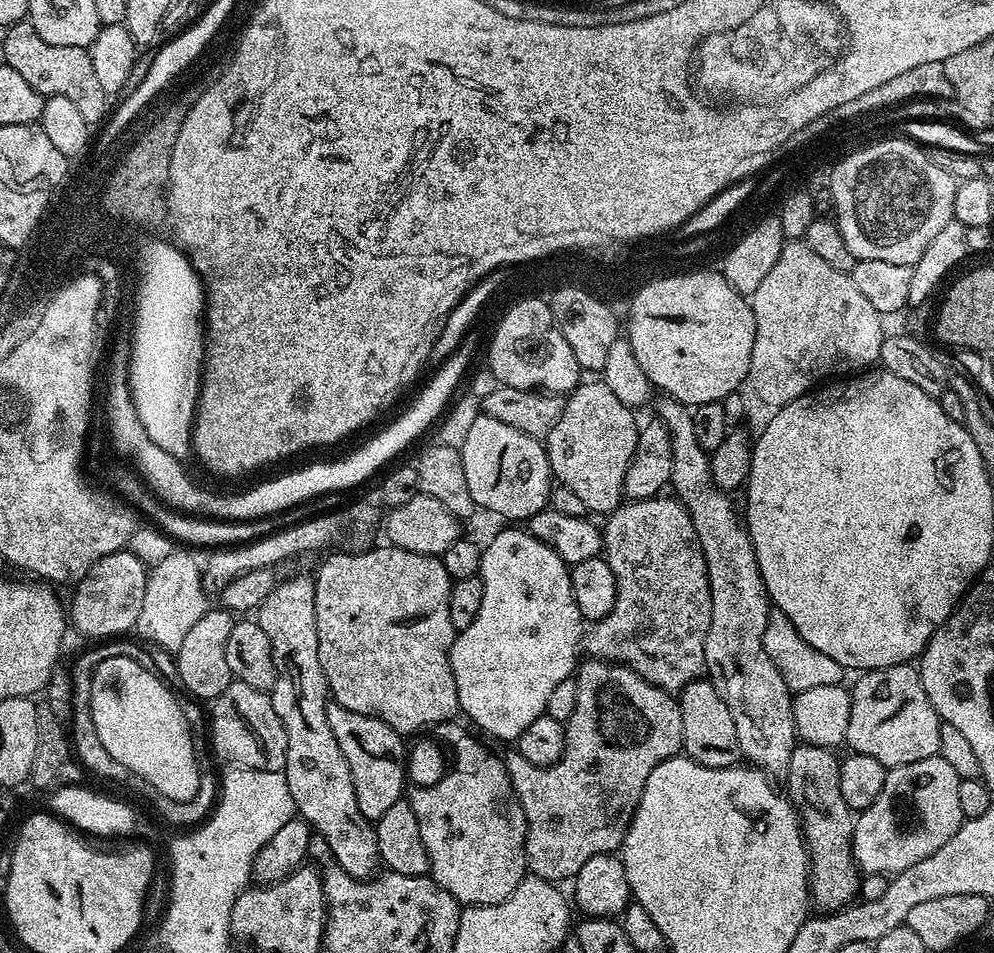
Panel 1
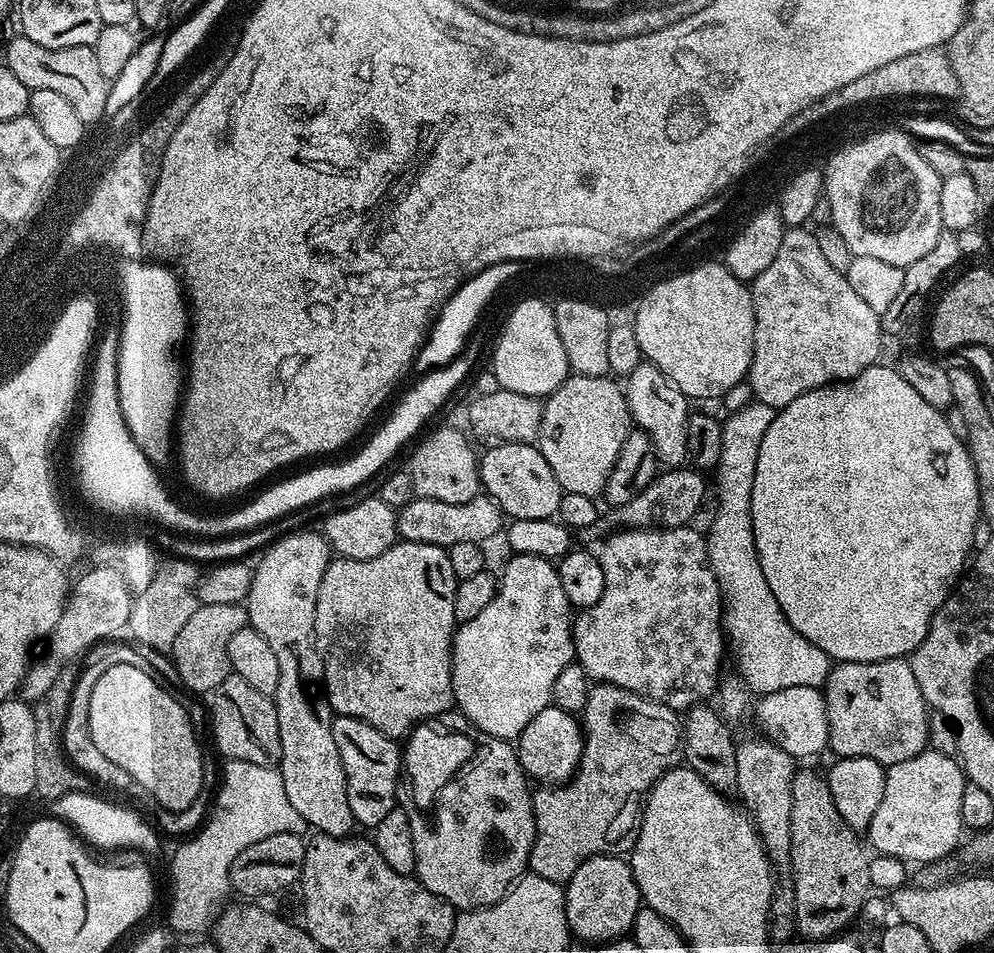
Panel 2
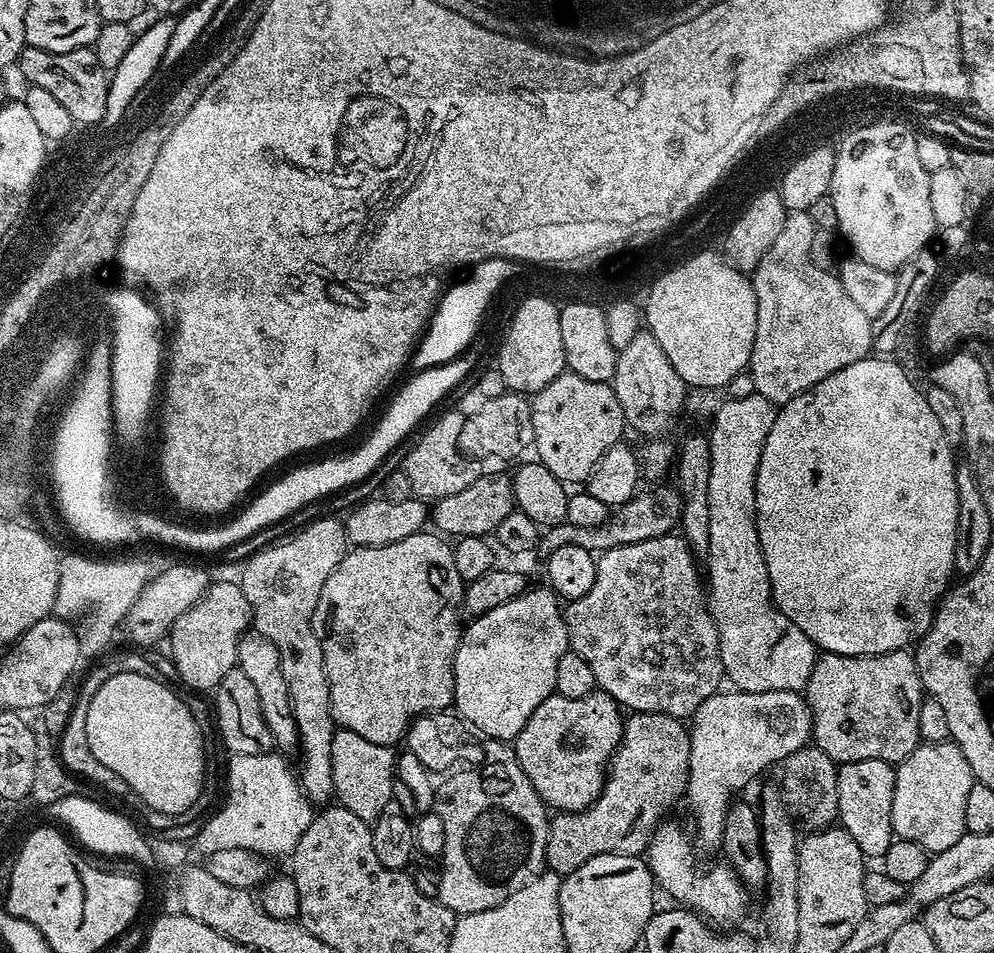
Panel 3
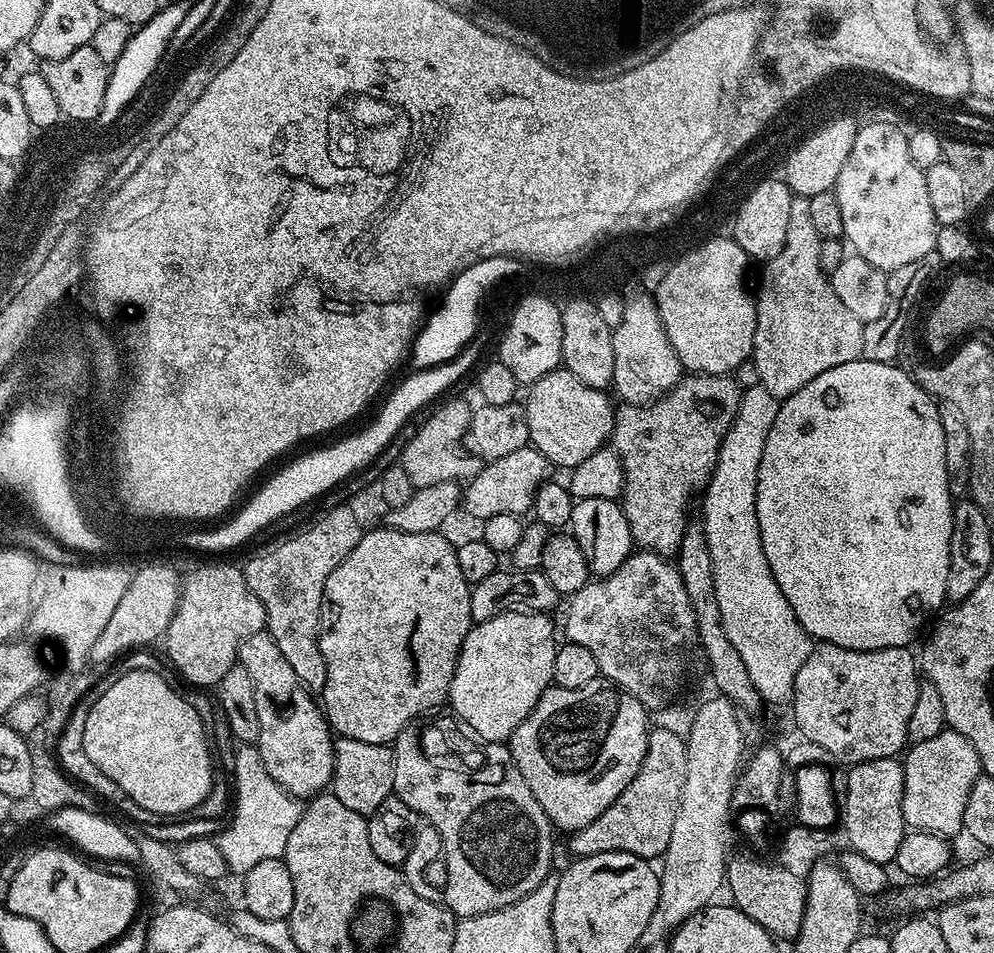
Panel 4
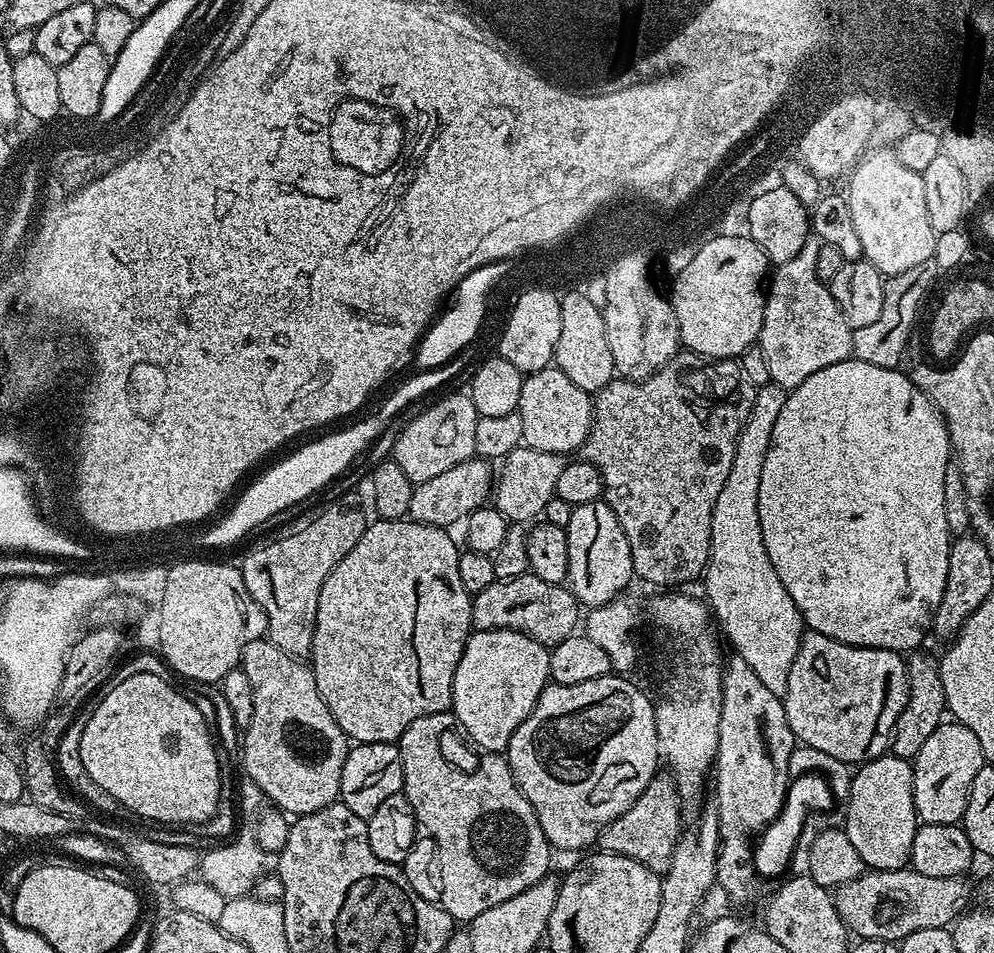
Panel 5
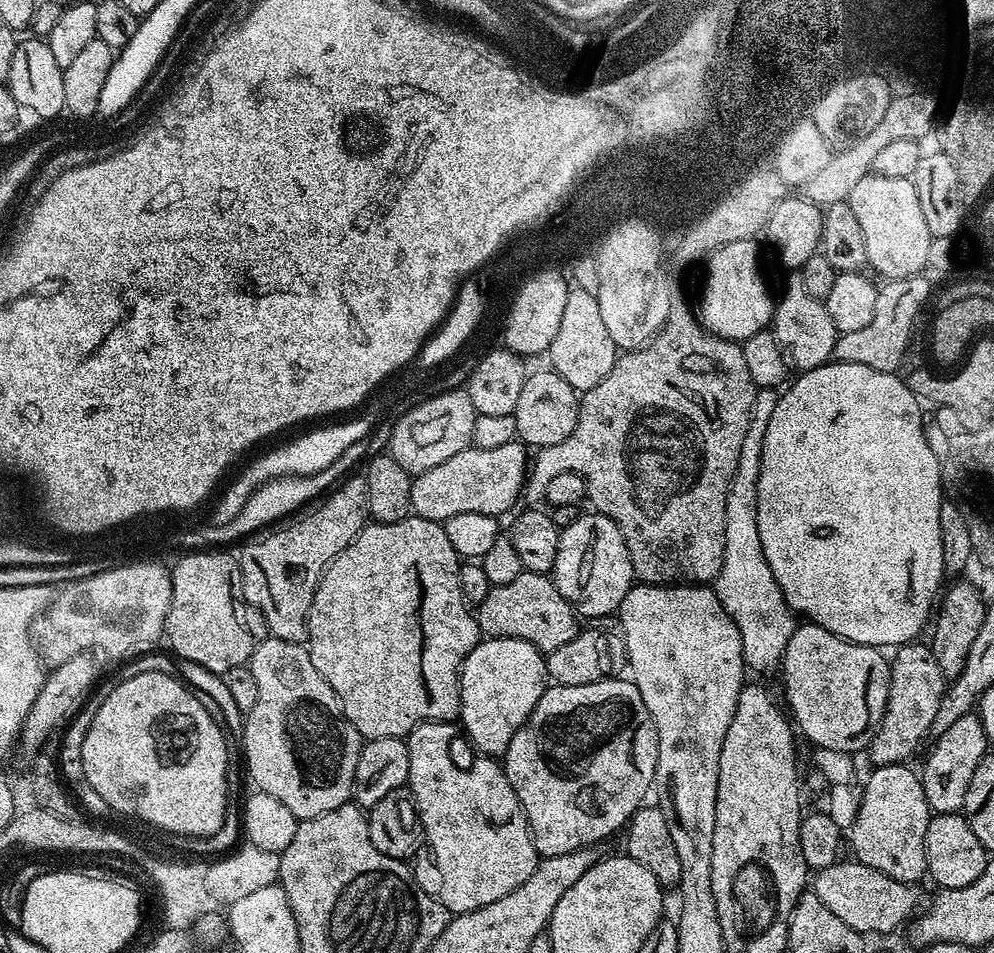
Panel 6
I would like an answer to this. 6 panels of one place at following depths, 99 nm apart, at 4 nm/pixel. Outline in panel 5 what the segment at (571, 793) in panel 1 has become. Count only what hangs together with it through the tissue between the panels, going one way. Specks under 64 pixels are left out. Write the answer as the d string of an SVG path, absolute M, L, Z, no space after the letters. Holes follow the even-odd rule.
M657 774L630 808L602 829L599 847L606 852L634 858L634 862L646 866L650 871L663 874L674 858L676 844L682 835L680 816L682 809L680 797L676 795L676 783L671 775Z

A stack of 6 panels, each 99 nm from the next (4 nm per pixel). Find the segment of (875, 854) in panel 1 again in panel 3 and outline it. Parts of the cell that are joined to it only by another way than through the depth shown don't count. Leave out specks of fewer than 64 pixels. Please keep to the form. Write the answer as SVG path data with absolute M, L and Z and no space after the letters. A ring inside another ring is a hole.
M921 743L905 760L895 765L892 830L899 839L909 840L935 854L954 846L966 831L966 797L974 782L970 762L956 744Z

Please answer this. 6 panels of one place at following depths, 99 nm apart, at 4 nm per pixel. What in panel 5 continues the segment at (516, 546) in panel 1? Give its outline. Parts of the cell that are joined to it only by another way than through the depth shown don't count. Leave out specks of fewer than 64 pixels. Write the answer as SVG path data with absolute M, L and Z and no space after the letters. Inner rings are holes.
M509 628L473 631L469 635L468 644L458 662L458 670L454 670L451 711L454 713L455 723L464 729L464 733L477 749L488 754L500 754L507 749L514 730L522 726L530 710L534 710L542 690L550 683L548 654L549 649L545 645Z

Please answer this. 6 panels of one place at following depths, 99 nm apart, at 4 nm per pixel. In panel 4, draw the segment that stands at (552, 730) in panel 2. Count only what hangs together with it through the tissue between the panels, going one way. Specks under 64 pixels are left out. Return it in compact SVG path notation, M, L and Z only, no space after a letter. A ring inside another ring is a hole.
M598 678L578 690L566 690L555 686L548 688L542 698L534 706L534 710L514 730L510 741L510 759L518 766L522 778L526 778L526 786L530 786L530 794L538 798L538 806L548 815L553 829L571 834L590 826L602 810L609 808L630 786L634 774L642 766L642 758L646 758L648 745L649 713L644 705L638 703L628 692L623 692L615 684Z

